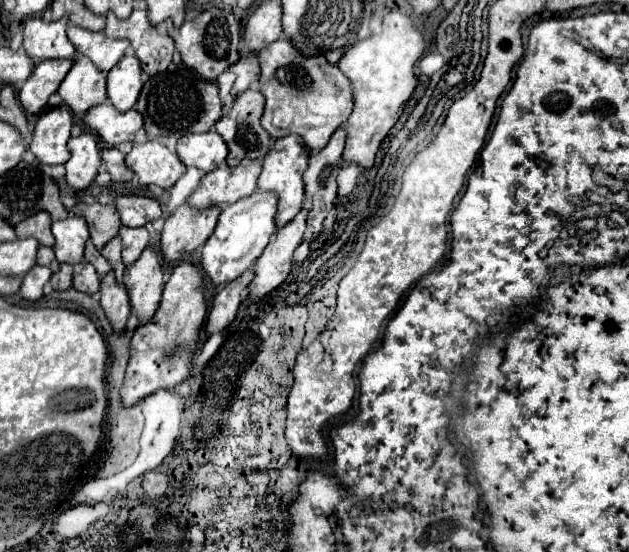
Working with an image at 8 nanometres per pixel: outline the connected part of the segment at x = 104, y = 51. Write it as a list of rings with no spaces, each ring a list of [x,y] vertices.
[[[69,26],[67,36],[75,50],[91,58],[93,64],[103,72],[109,72],[129,48],[129,40],[111,40],[105,32],[91,32],[77,26]]]

